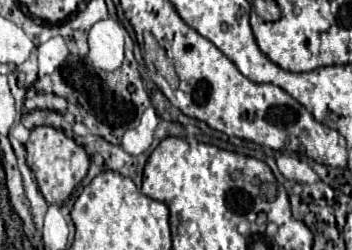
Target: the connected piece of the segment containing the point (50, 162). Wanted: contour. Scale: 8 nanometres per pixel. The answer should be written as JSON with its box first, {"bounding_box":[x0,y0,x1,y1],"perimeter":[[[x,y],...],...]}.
{"bounding_box":[26,126,90,206],"perimeter":[[[36,126],[30,130],[30,140],[26,142],[26,160],[36,176],[42,196],[48,200],[48,204],[58,206],[62,206],[76,188],[76,184],[82,182],[90,164],[90,158],[84,148],[76,144],[74,138],[68,138],[62,130],[56,130],[54,126]]]}

